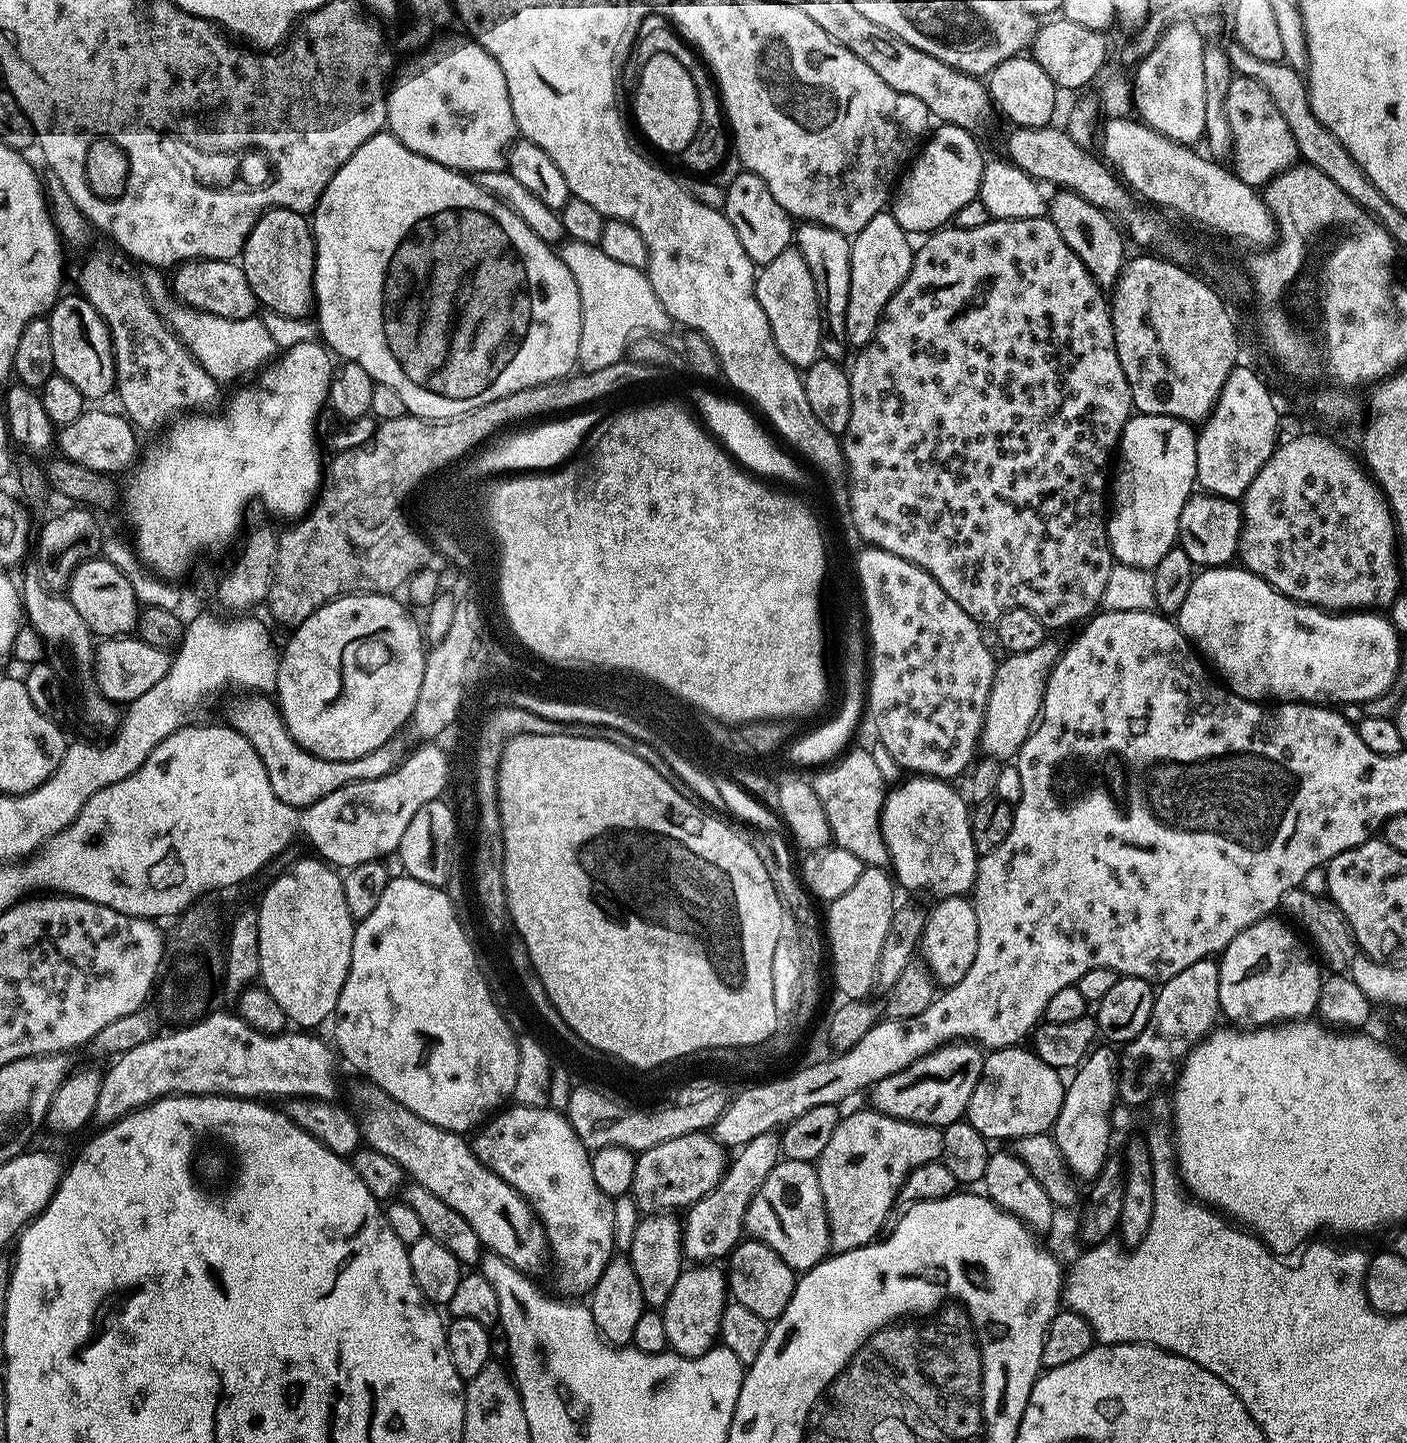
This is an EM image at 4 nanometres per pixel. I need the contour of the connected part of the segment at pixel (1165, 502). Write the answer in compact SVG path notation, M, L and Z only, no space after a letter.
M1133 414L1120 435L1118 459L1114 464L1114 479L1110 484L1110 515L1108 517L1108 545L1115 563L1155 568L1170 549L1177 547L1180 519L1186 502L1197 487L1196 438L1198 432L1186 420L1173 416L1145 416Z

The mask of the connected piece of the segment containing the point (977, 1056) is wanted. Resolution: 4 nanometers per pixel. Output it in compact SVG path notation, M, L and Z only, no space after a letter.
M957 1042L951 1046L939 1048L937 1052L931 1052L918 1058L918 1062L906 1066L906 1070L898 1070L898 1074L890 1074L890 1078L882 1078L872 1085L870 1089L871 1107L875 1111L899 1120L928 1124L932 1128L942 1130L946 1125L961 1119L967 1113L970 1094L974 1094L974 1086L978 1086L978 1078L984 1069L984 1057L985 1053L979 1047L968 1042Z

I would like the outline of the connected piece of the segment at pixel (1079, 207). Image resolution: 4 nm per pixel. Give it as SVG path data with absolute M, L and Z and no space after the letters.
M1056 190L1046 204L1046 215L1049 220L1058 226L1058 234L1080 258L1095 277L1097 284L1105 290L1115 289L1120 272L1124 269L1124 240L1116 233L1112 225L1113 220L1109 213L1102 211L1098 206L1086 202L1076 192Z

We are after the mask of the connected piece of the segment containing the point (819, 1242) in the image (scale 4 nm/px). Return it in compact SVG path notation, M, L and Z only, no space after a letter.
M781 1159L752 1195L744 1212L744 1231L751 1239L770 1246L770 1250L797 1273L803 1274L825 1259L830 1252L830 1230L815 1167L806 1162Z

